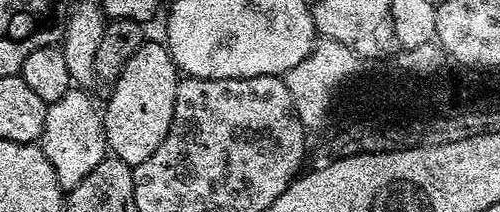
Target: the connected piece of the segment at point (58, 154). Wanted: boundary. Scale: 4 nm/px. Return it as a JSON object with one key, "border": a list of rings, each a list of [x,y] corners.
{"border":[[[72,89],[60,97],[60,101],[49,104],[46,108],[46,120],[42,130],[40,146],[44,157],[52,165],[56,173],[56,181],[60,181],[63,189],[80,185],[100,161],[107,158],[106,124],[103,116],[94,108],[94,103],[89,99],[87,92],[82,89]]]}

